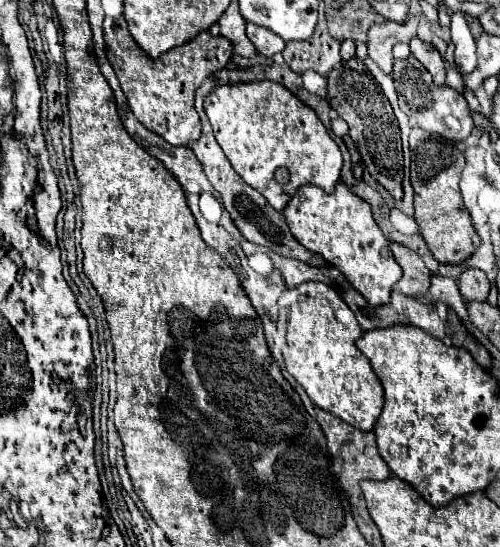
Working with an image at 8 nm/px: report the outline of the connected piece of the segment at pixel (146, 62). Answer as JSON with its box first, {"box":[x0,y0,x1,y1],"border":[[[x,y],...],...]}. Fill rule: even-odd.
{"box":[102,16,232,146],"border":[[[106,16],[102,28],[108,62],[112,64],[120,80],[132,114],[148,130],[156,132],[172,146],[190,146],[200,136],[200,116],[194,108],[194,92],[208,76],[216,74],[228,64],[232,56],[230,40],[226,40],[224,36],[212,36],[210,32],[202,32],[190,42],[176,46],[154,60],[134,42],[124,16]]]}

